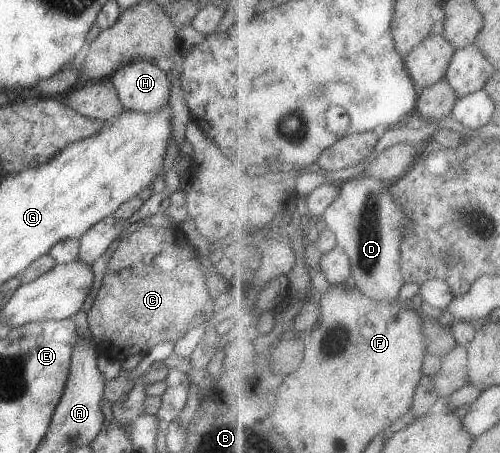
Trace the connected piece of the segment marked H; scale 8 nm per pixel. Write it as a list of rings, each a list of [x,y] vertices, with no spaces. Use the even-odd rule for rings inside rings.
[[[147,60],[133,61],[108,79],[124,110],[149,114],[167,106],[171,90],[168,68]]]

